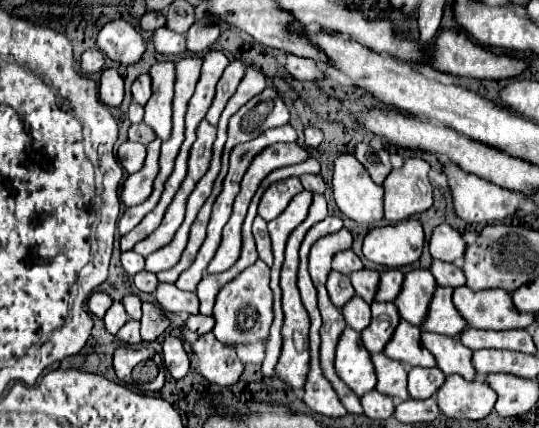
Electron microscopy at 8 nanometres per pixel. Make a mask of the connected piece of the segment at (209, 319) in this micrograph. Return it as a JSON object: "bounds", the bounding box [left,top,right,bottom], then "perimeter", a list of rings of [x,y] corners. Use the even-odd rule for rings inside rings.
{"bounds":[186,315,214,335],"perimeter":[[[190,315],[188,317],[188,321],[186,321],[186,327],[190,329],[190,331],[194,331],[194,333],[198,333],[198,335],[204,335],[204,333],[208,333],[208,331],[212,331],[212,327],[214,327],[214,317],[212,315]]]}

